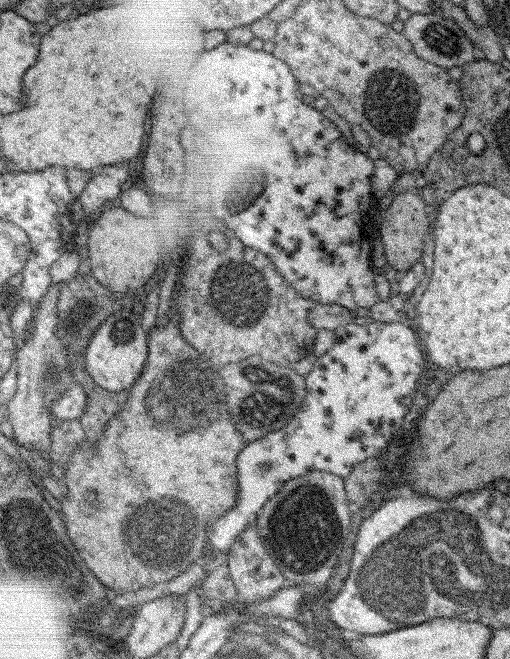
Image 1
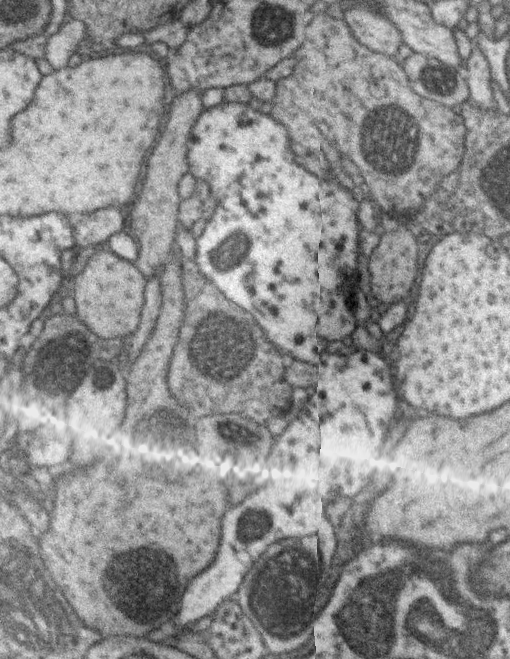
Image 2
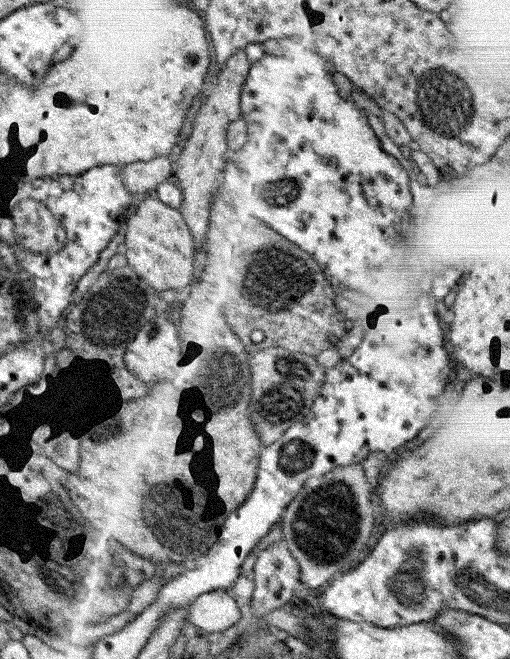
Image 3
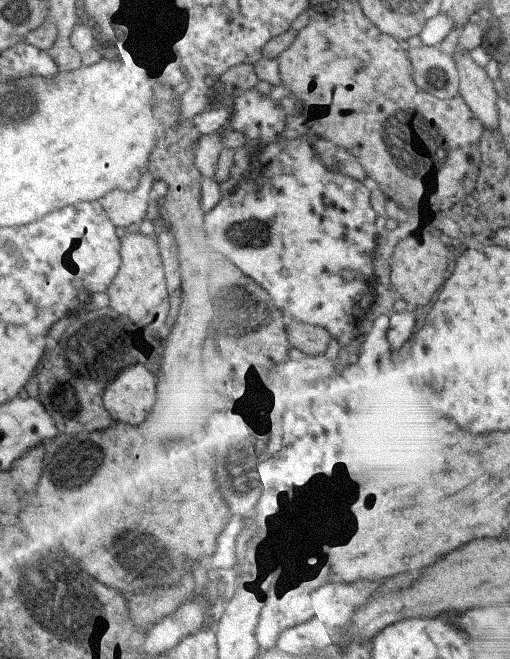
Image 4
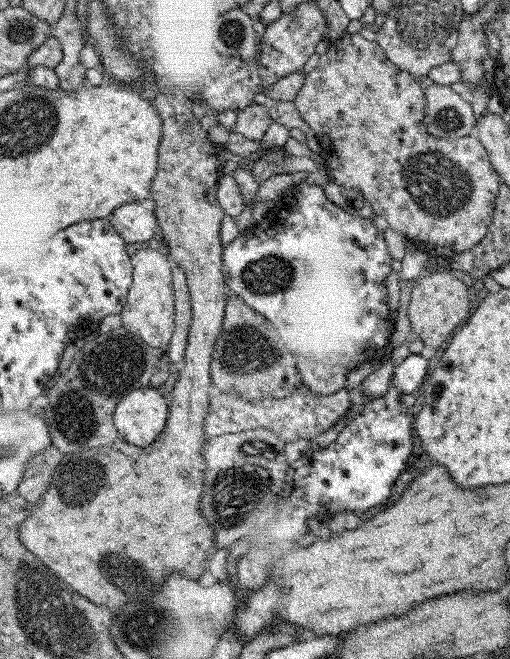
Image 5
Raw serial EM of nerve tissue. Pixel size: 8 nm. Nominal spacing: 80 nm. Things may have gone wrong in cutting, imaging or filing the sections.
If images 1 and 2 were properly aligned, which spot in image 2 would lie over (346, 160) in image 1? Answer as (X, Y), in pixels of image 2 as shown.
(340, 193)

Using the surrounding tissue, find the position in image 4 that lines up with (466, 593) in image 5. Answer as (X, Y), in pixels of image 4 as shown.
(462, 547)

